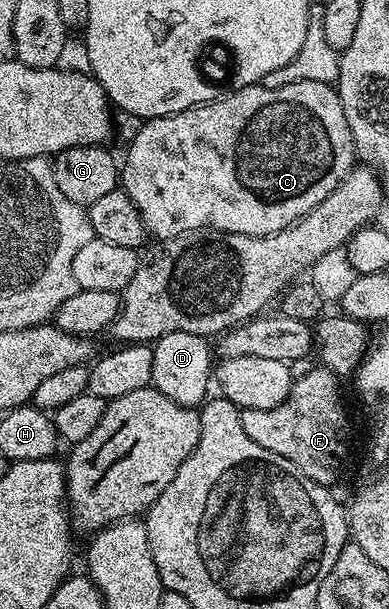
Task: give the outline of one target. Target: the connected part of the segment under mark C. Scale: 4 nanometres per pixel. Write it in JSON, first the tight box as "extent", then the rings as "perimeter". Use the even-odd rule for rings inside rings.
{"extent":[121,81,357,241],"perimeter":[[[298,81],[289,83],[285,87],[265,87],[262,83],[247,85],[243,89],[233,89],[231,92],[223,94],[222,97],[218,97],[216,101],[209,101],[205,105],[194,105],[192,109],[164,117],[146,118],[136,128],[135,138],[126,148],[127,158],[124,161],[122,158],[121,161],[121,187],[137,207],[148,234],[160,241],[187,233],[190,229],[216,229],[254,237],[273,235],[277,231],[288,229],[309,211],[313,211],[313,207],[317,207],[317,203],[324,201],[333,191],[333,187],[337,187],[337,183],[341,183],[341,179],[357,161],[353,135],[349,131],[349,123],[345,123],[345,111],[341,107],[341,99],[336,86],[316,81]]]}

